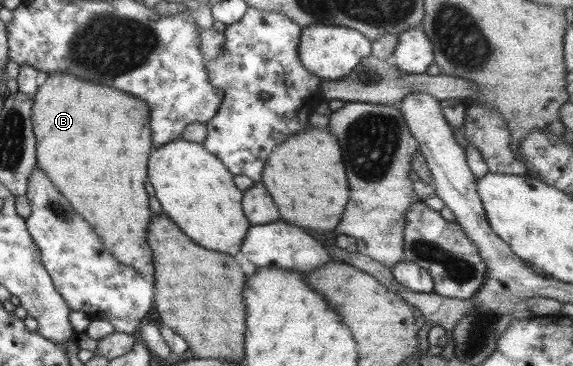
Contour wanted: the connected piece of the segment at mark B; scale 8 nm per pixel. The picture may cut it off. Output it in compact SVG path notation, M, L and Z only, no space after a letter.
M59 73L47 74L47 77L43 84L37 86L37 92L33 96L30 111L30 120L32 123L32 132L35 136L35 159L36 165L45 173L45 177L53 183L53 187L69 201L69 205L73 207L73 211L77 215L81 215L93 229L93 233L101 239L103 247L106 251L109 251L113 255L113 259L117 259L119 263L135 269L139 275L152 275L153 276L153 262L152 262L152 251L147 243L147 226L151 219L151 210L147 204L147 193L143 188L146 179L146 165L147 157L152 151L150 133L151 128L149 127L149 109L147 105L135 97L127 95L127 93L119 93L117 89L107 89L107 87L97 87L97 85L87 85L87 81L83 83L85 79L73 79L69 75L59 75Z

